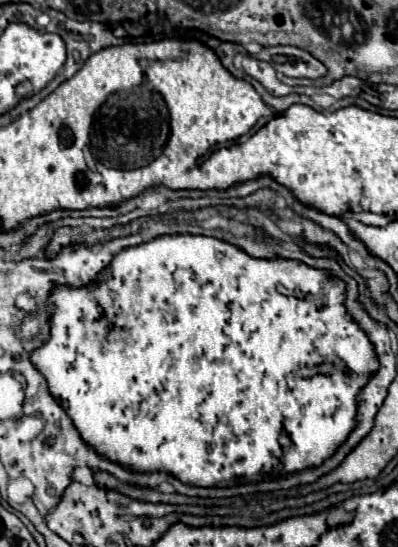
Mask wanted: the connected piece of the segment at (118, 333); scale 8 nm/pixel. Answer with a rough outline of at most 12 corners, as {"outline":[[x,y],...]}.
{"outline":[[224,240],[54,284],[30,354],[92,450],[320,466],[380,362],[344,282]]}

